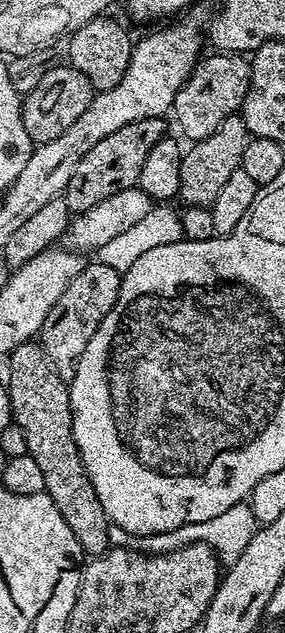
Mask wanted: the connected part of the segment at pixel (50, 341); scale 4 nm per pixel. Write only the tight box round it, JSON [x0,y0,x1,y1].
[39,262,122,381]

